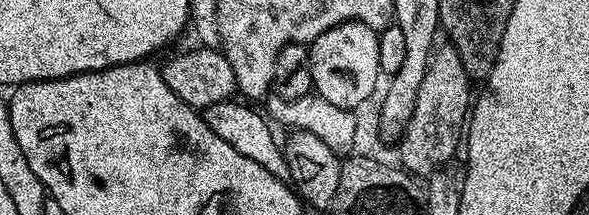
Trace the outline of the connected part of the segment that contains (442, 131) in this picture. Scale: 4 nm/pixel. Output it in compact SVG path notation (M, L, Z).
M453 46L445 47L439 47L429 59L427 72L419 86L415 112L400 140L401 167L418 178L426 178L439 171L453 158L457 148L459 151L464 140L464 129L472 111L472 78L466 72L457 49Z

